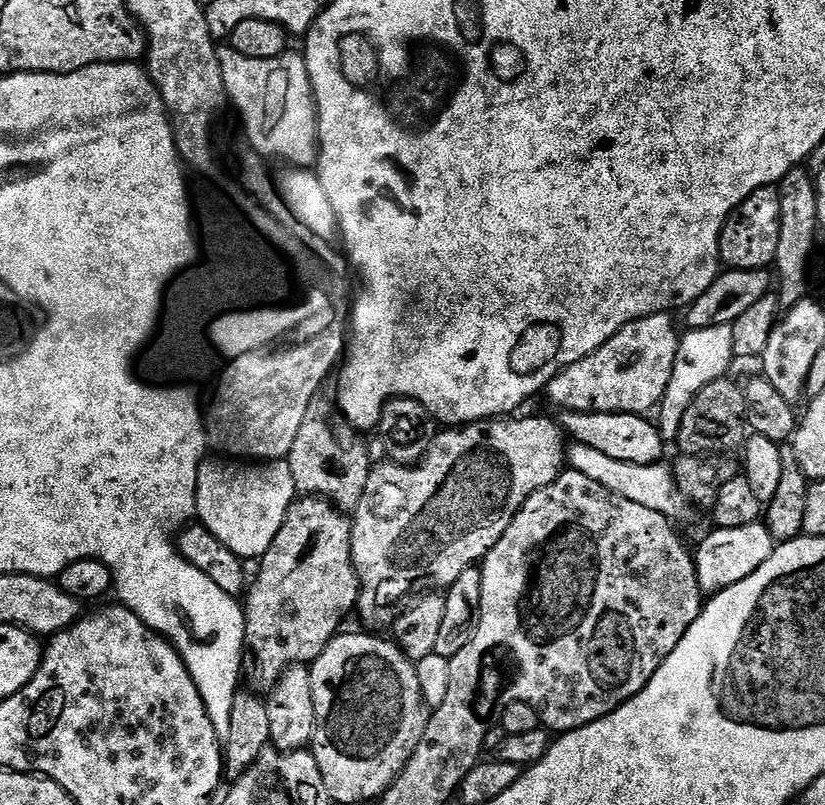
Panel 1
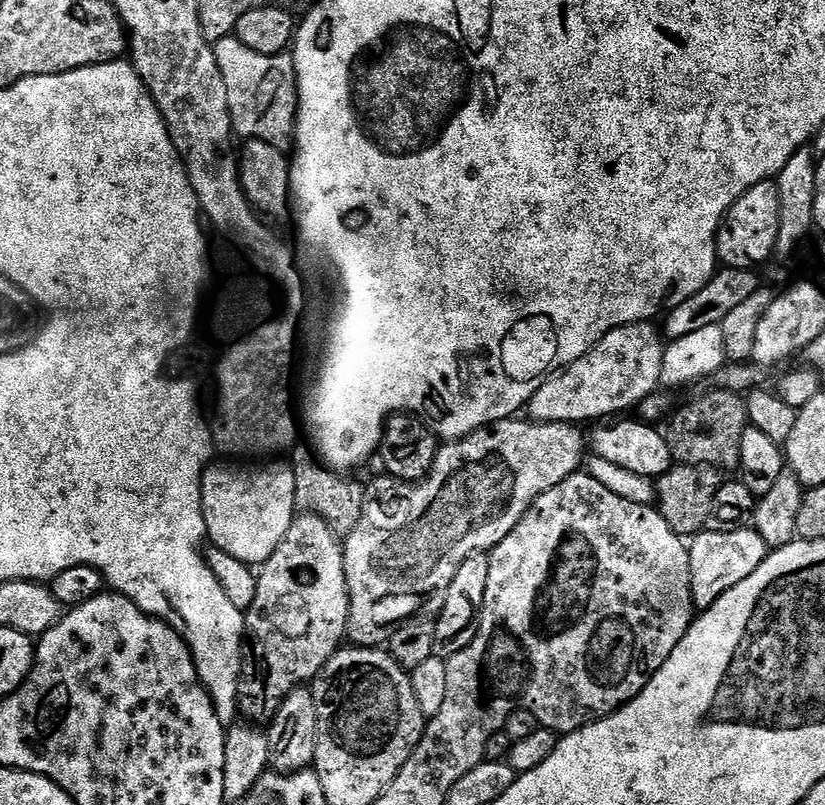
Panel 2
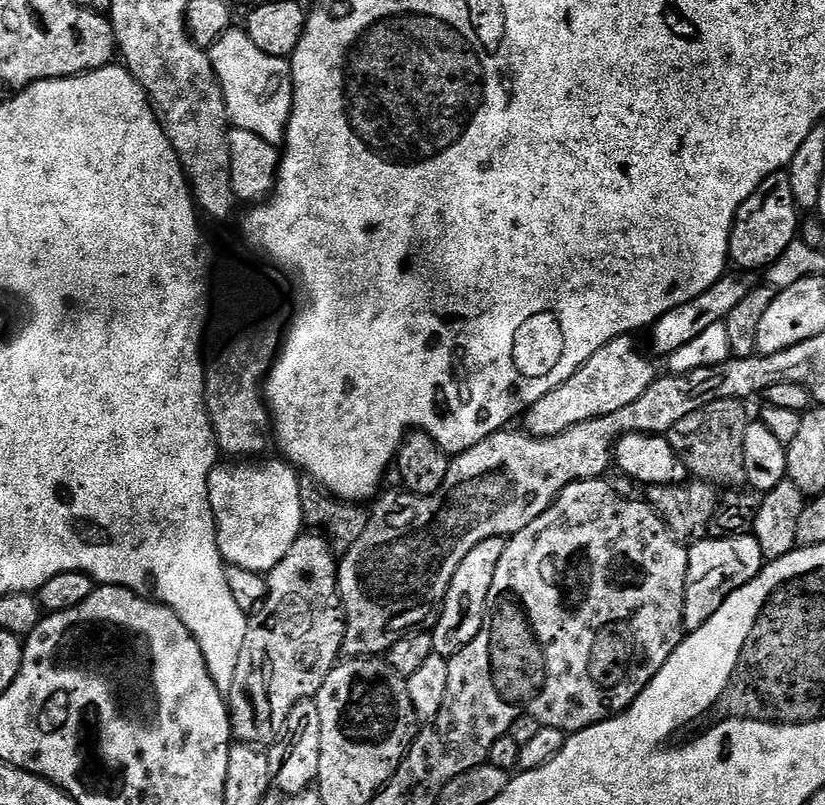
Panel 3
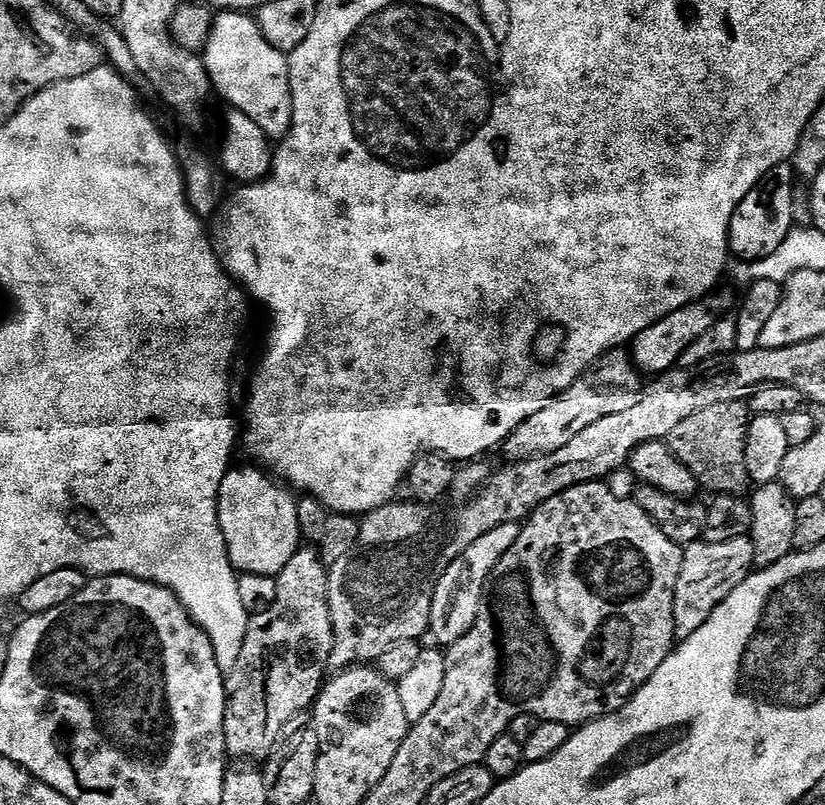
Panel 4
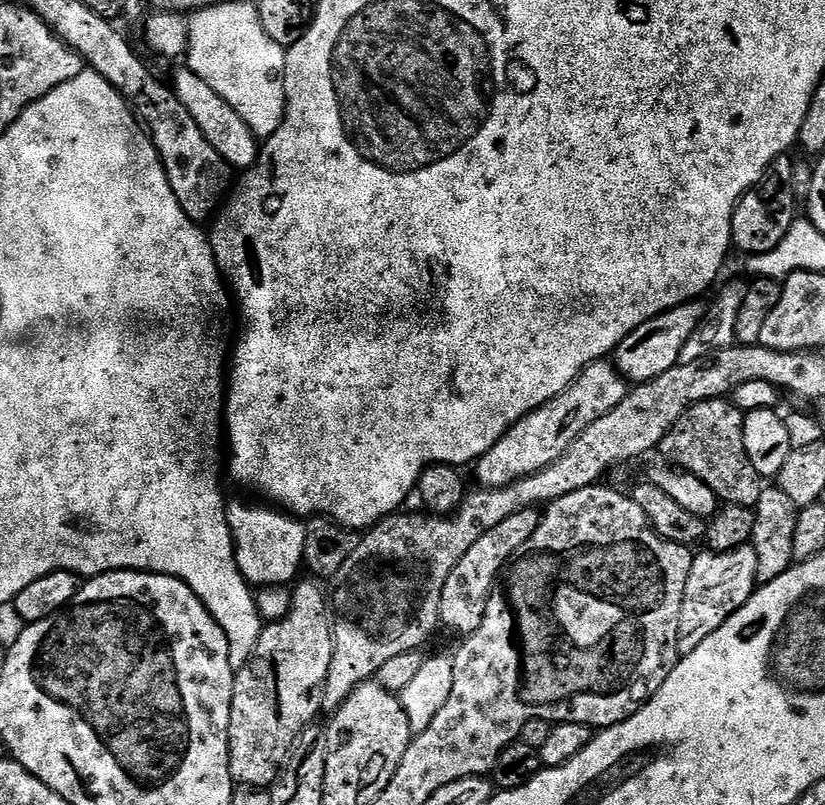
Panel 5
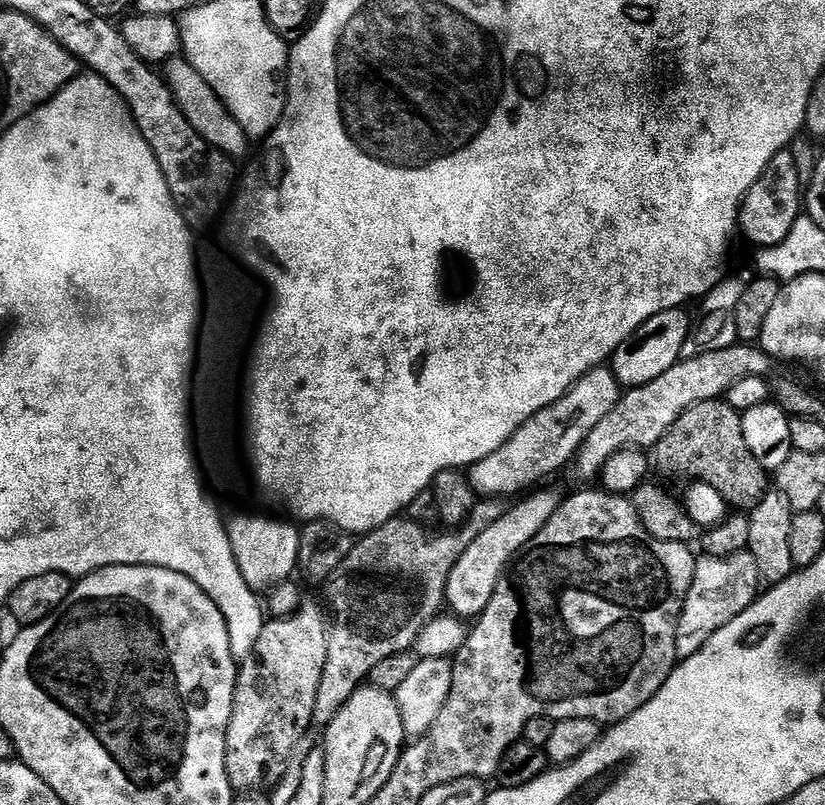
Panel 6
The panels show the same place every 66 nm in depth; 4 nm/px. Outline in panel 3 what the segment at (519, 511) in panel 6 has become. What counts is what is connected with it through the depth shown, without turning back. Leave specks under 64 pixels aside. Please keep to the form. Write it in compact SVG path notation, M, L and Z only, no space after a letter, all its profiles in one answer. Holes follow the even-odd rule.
M505 537L486 538L462 558L462 566L454 570L454 578L444 595L444 603L438 609L432 633L432 650L437 656L450 658L458 654L460 648L472 641L484 625L484 611L490 594L490 586L494 582L494 570L498 570L498 558L504 553Z

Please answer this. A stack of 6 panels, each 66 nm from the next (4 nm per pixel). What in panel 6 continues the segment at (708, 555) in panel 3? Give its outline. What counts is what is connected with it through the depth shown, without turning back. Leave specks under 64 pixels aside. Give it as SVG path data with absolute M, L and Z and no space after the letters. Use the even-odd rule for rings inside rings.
M747 550L730 558L704 556L697 559L694 582L688 591L676 631L677 657L680 660L688 660L698 654L698 650L702 650L702 646L706 646L710 637L722 630L722 626L734 622L738 614L742 614L756 601L761 588L762 581L756 563Z

